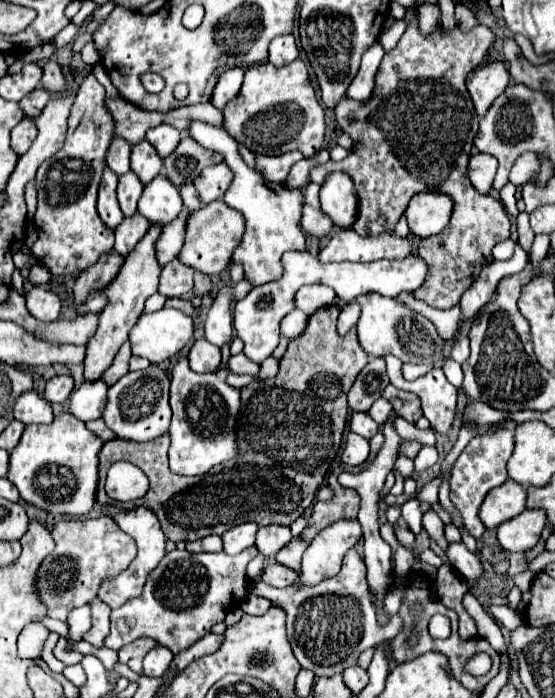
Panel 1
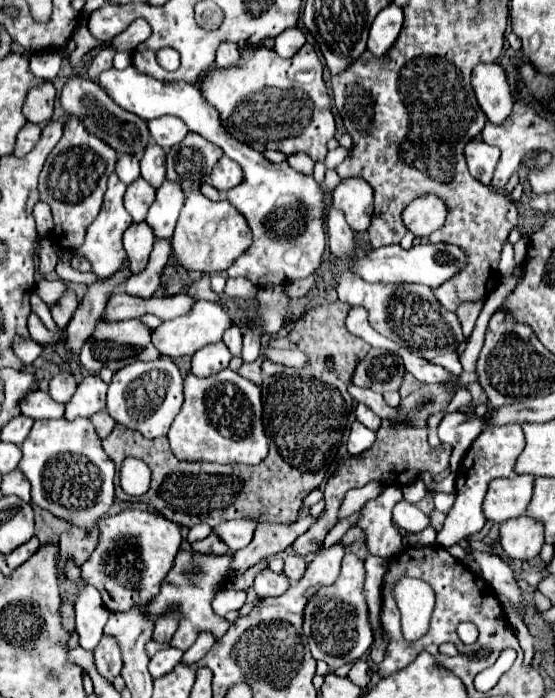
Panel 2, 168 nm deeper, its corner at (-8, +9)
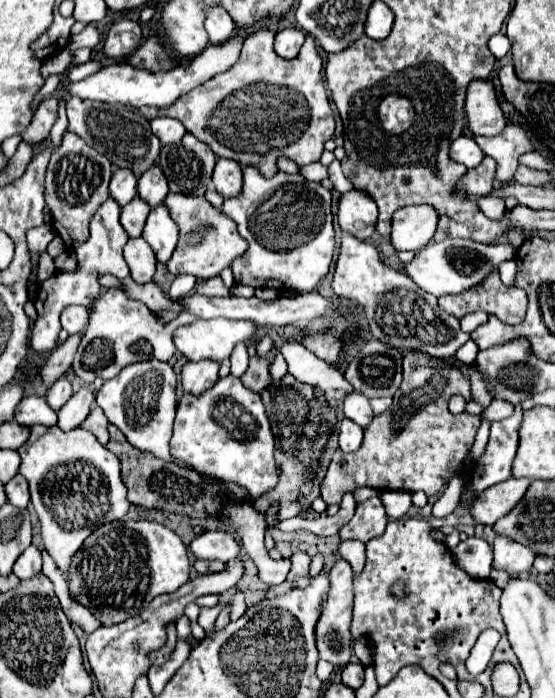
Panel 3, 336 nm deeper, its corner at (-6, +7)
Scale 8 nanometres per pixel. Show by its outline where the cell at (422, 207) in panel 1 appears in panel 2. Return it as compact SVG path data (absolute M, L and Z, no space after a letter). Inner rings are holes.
M420 196L404 210L404 226L416 238L428 238L432 232L444 226L448 216L446 204L438 196Z

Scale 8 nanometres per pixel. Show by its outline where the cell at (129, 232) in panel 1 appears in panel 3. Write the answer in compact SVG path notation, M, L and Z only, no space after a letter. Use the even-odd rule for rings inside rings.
M130 238L124 246L124 258L130 268L130 276L138 284L146 284L156 272L156 254L144 238Z

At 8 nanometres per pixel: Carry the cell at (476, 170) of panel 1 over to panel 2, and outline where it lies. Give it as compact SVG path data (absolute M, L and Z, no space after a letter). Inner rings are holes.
M474 138L464 146L464 156L470 168L470 174L488 186L500 158L500 150L484 144L480 138Z

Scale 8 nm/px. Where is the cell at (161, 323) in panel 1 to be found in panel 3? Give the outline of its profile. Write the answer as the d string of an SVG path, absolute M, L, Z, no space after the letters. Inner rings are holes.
M196 320L174 332L174 346L188 360L216 360L230 356L238 342L250 342L256 336L256 324L248 320Z

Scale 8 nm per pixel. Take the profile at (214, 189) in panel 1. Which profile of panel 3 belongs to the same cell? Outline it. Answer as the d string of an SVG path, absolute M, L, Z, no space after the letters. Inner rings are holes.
M218 158L214 174L212 174L212 182L216 186L216 192L222 194L224 198L236 196L242 190L242 168L240 168L240 164L234 160Z

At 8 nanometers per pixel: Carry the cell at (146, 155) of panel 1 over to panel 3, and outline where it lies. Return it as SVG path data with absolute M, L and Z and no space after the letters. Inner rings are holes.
M152 166L148 168L140 180L138 180L138 194L142 200L146 200L152 208L162 204L166 194L168 194L168 182L166 182L166 176L162 172L160 166Z

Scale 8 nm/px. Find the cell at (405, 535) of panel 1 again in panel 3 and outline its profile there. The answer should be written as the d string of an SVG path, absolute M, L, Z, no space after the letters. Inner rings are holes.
M382 492L380 498L390 518L404 518L408 508L412 506L410 492Z

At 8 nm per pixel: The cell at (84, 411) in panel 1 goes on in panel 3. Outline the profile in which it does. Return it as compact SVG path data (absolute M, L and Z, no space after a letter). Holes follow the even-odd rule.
M86 386L80 388L64 406L62 410L58 410L58 426L62 430L72 430L76 426L80 426L86 416L90 414L92 410L92 404L94 404L96 396L92 390L88 390Z

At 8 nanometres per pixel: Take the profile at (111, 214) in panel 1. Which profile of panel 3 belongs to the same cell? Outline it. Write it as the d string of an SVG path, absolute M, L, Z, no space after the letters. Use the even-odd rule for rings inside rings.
M108 198L98 212L94 214L90 222L90 238L76 248L76 258L78 258L78 272L68 274L68 272L58 272L50 280L42 282L38 286L38 294L34 298L34 306L38 312L36 322L32 324L32 334L30 334L30 348L36 352L48 352L56 346L58 332L60 332L60 312L70 306L70 304L80 304L80 306L92 306L100 292L98 284L98 274L114 274L116 278L126 278L128 276L128 266L122 256L122 248L128 240L126 230L120 224L120 206L114 202L114 198Z

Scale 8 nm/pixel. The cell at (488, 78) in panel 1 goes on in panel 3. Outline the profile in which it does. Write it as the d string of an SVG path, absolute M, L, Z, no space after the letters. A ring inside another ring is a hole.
M474 80L466 96L468 128L478 136L496 136L506 126L506 116L498 104L494 84L490 80Z

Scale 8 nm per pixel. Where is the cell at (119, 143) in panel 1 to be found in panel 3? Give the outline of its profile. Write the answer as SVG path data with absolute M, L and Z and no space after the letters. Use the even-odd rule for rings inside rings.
M116 168L110 180L110 196L124 206L126 202L130 202L136 196L136 186L138 186L138 178L134 176L132 170L126 168Z

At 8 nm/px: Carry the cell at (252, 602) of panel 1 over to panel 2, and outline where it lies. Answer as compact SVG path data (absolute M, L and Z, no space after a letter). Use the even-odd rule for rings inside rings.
M270 568L262 570L254 578L254 590L258 596L282 596L288 590L288 578L284 574L276 574Z

